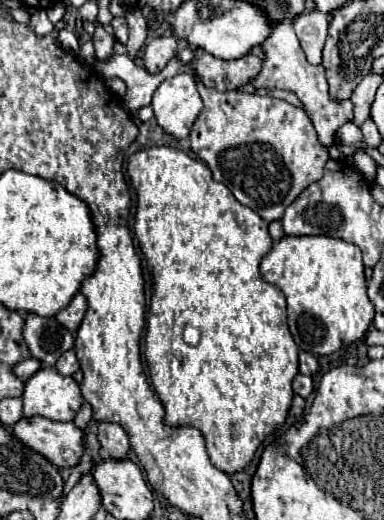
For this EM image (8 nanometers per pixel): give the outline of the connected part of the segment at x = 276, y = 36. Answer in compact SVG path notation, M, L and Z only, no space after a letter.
M282 22L280 26L276 26L276 30L272 30L272 34L262 42L260 48L264 50L262 70L250 84L254 88L282 88L282 90L294 92L300 98L300 102L304 104L304 110L314 124L320 144L326 148L332 146L334 134L342 126L342 122L352 120L352 102L340 102L340 106L336 106L336 102L332 102L332 98L328 98L328 82L324 76L324 68L320 64L314 66L306 60L302 48L298 44L298 38L294 34L292 22Z

